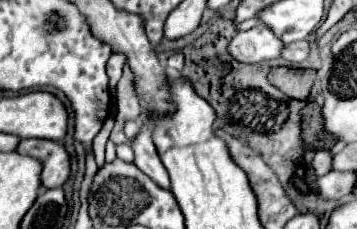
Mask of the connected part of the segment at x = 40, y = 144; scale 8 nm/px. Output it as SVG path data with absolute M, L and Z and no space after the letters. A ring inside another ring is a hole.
M22 139L18 153L42 159L42 185L46 189L62 187L70 177L70 155L62 141L50 139Z

